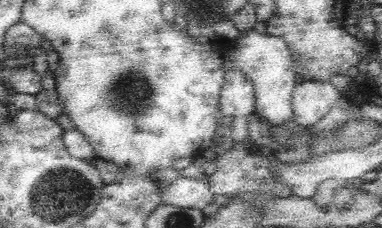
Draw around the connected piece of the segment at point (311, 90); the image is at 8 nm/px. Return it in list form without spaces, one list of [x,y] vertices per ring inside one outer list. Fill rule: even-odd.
[[[303,82],[293,90],[291,106],[293,120],[299,126],[313,128],[319,120],[323,120],[331,108],[337,106],[341,92],[331,82]]]

